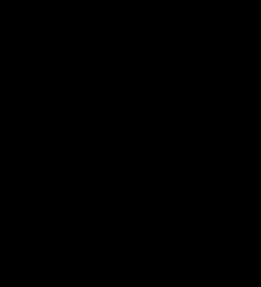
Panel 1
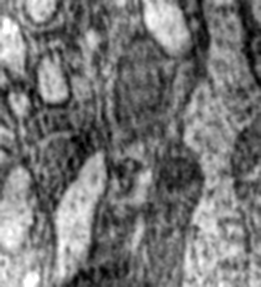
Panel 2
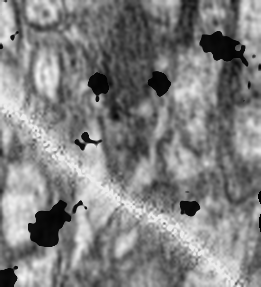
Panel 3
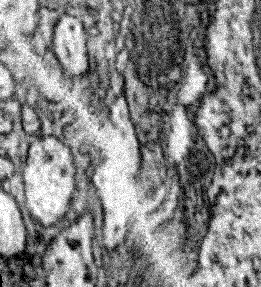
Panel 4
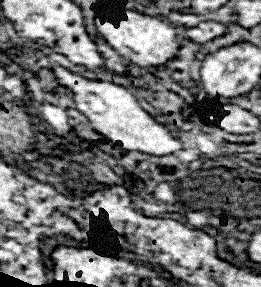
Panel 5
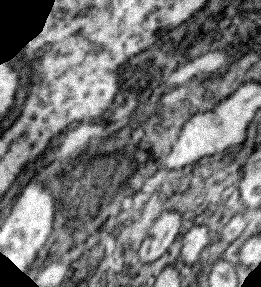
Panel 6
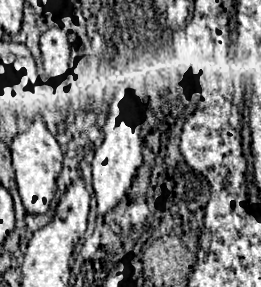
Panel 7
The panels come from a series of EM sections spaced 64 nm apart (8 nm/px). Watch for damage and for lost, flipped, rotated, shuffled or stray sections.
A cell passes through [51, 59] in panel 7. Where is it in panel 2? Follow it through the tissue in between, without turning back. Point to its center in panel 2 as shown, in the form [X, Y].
[53, 88]

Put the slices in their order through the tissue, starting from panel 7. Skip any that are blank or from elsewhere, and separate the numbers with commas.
7, 5, 3, 4, 6, 2

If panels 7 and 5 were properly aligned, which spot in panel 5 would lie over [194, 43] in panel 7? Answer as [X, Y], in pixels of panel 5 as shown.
[201, 248]

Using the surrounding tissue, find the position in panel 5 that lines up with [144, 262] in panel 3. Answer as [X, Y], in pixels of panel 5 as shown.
[30, 133]

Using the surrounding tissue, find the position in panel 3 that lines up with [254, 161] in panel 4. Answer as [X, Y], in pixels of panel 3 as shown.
[226, 199]

